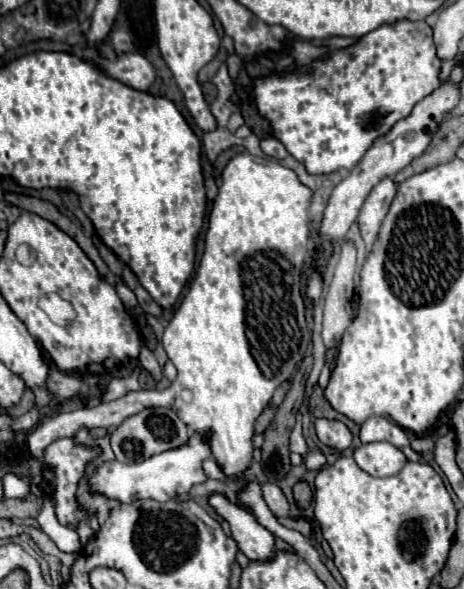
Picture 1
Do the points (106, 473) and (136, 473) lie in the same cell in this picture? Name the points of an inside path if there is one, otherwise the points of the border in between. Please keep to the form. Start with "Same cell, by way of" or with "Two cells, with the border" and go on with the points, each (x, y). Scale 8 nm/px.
Same cell, by way of (105, 475)

